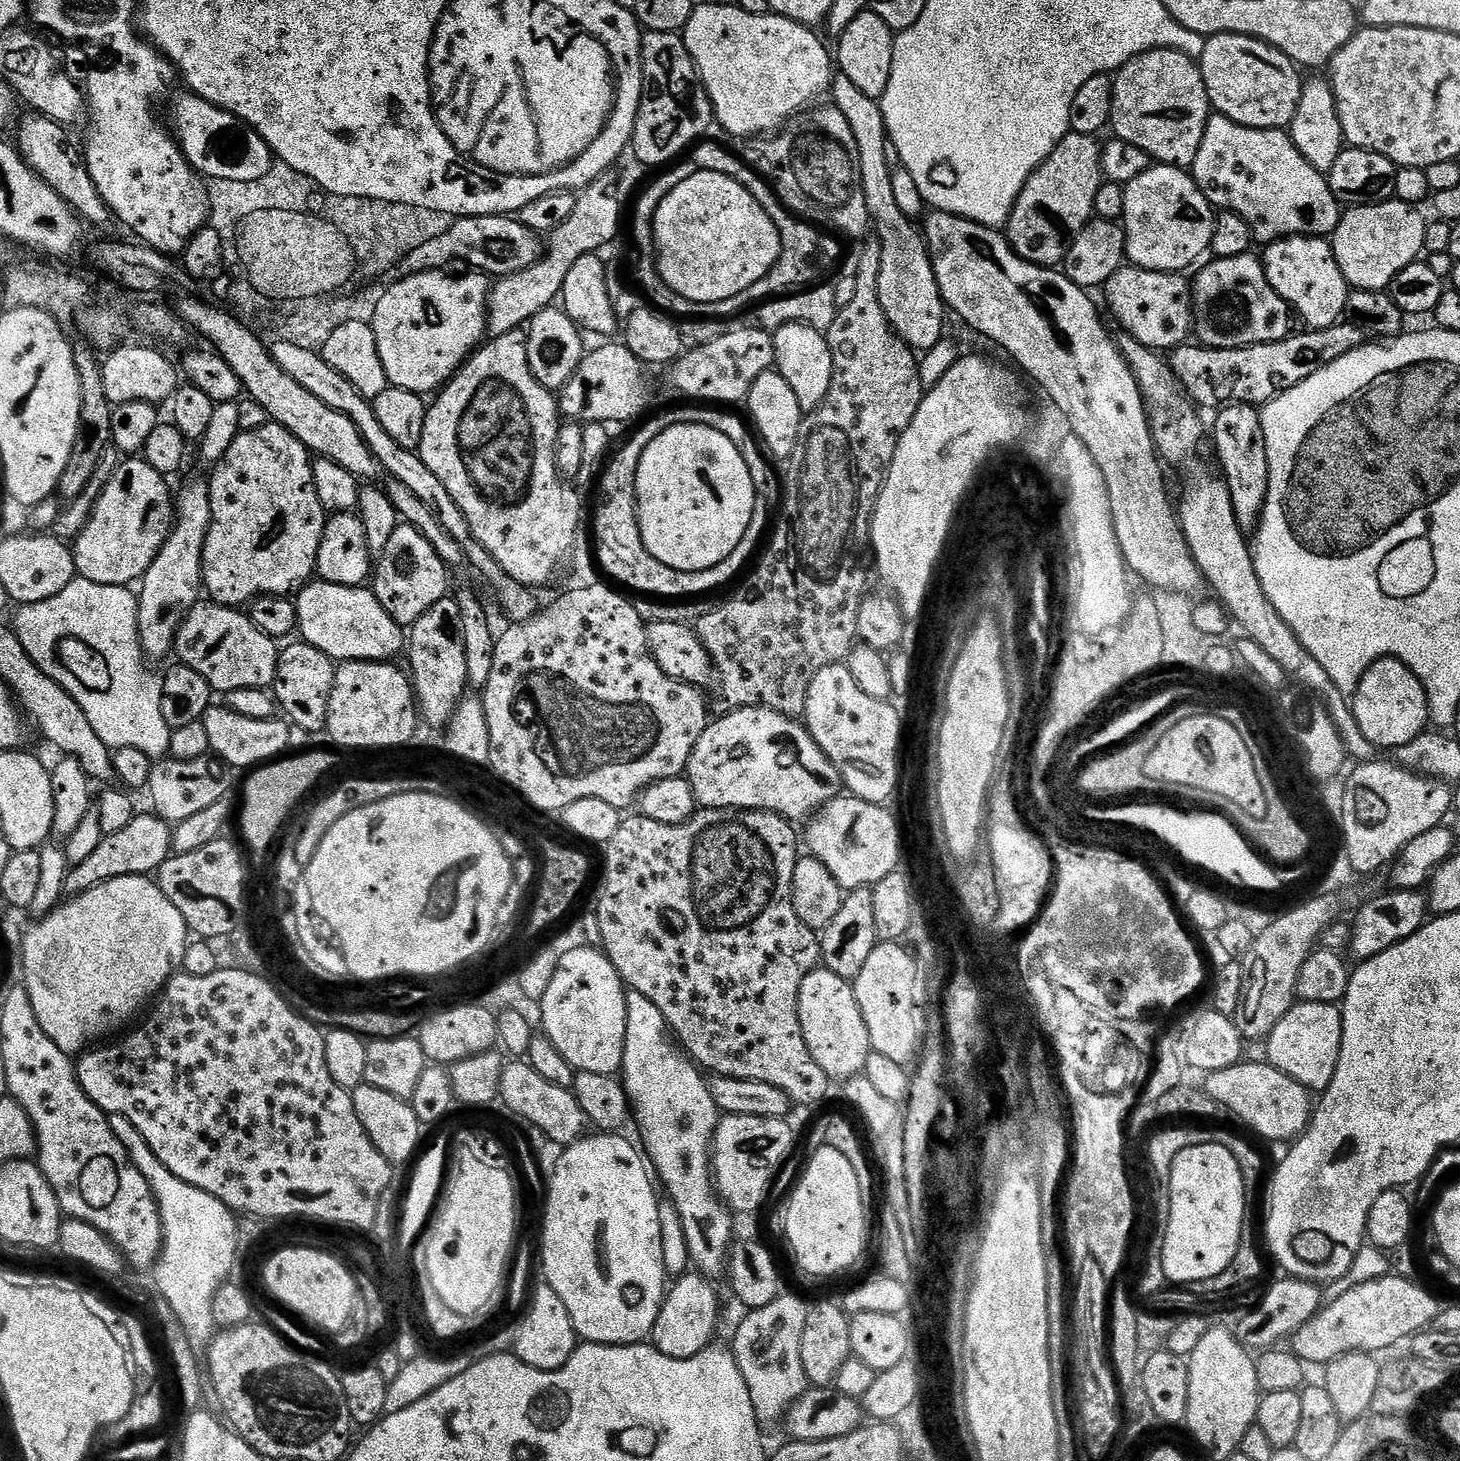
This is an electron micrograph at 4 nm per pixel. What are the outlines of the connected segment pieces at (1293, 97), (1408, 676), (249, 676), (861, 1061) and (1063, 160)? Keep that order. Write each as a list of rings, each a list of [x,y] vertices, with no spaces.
[[[1220,32],[1217,36],[1207,37],[1204,49],[1198,57],[1202,82],[1206,86],[1208,103],[1219,115],[1233,120],[1243,128],[1279,128],[1287,129],[1298,110],[1302,76],[1299,76],[1297,65],[1285,52],[1257,40],[1254,36],[1240,36],[1237,32]]]
[[[1381,656],[1369,666],[1350,703],[1362,734],[1366,734],[1368,741],[1380,750],[1394,750],[1406,746],[1406,742],[1414,742],[1414,738],[1421,736],[1430,724],[1428,699],[1422,682],[1393,656]]]
[[[201,598],[182,621],[174,647],[179,663],[190,666],[210,682],[213,693],[227,694],[243,688],[271,689],[276,680],[280,648],[240,608],[228,608],[211,598]]]
[[[815,968],[802,982],[802,990],[798,994],[798,1018],[802,1022],[802,1034],[814,1062],[818,1062],[818,1066],[822,1066],[822,1070],[826,1070],[833,1081],[843,1082],[863,1073],[868,1053],[872,1051],[872,1043],[866,1022],[862,1018],[862,1010],[858,1006],[855,987],[849,981],[838,978],[838,974],[834,974],[829,968]]]
[[[1069,131],[1054,146],[1050,158],[1030,174],[1022,186],[1022,194],[1012,207],[1006,225],[1006,235],[1013,250],[1039,268],[1063,265],[1066,254],[1077,234],[1093,219],[1094,198],[1100,185],[1105,183],[1102,170],[1102,144],[1096,136]]]

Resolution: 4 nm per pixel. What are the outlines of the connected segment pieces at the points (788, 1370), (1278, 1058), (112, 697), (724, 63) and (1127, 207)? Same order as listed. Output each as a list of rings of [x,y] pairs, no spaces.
[[[781,1294],[770,1306],[751,1309],[736,1332],[736,1341],[730,1344],[761,1425],[777,1423],[809,1387],[806,1370],[802,1370],[802,1330],[808,1310],[809,1305],[798,1297]]]
[[[1322,1002],[1293,1004],[1282,1022],[1278,1022],[1278,1026],[1274,1026],[1274,1030],[1266,1038],[1267,1044],[1267,1063],[1275,1066],[1282,1074],[1294,1078],[1294,1082],[1298,1082],[1303,1088],[1316,1094],[1324,1093],[1338,1066],[1342,1046],[1342,1018],[1339,1007]]]
[[[77,575],[76,579],[70,582],[70,586],[66,586],[66,590],[62,590],[62,594],[58,594],[54,598],[46,598],[46,602],[25,604],[15,610],[17,612],[14,631],[17,638],[22,642],[26,654],[30,654],[32,661],[47,676],[54,678],[54,682],[58,682],[58,686],[62,686],[62,690],[66,690],[70,694],[70,698],[74,698],[74,702],[78,702],[78,706],[82,706],[82,714],[86,714],[86,722],[90,722],[90,726],[94,726],[94,734],[98,734],[98,738],[102,738],[103,744],[108,749],[128,748],[140,750],[154,762],[168,756],[173,728],[166,726],[166,718],[162,718],[162,686],[164,681],[159,675],[155,676],[144,665],[146,655],[143,646],[140,644],[139,636],[139,599],[137,593],[131,587],[123,584],[99,584],[98,582],[90,582],[85,576]]]
[[[697,3],[690,22],[682,33],[686,50],[694,58],[704,89],[712,103],[714,120],[732,136],[756,136],[759,132],[775,133],[795,112],[800,112],[811,100],[827,97],[832,86],[834,56],[807,24],[787,20],[785,16],[746,14],[738,6],[714,6]]]
[[[1156,164],[1146,170],[1146,174],[1138,174],[1138,178],[1134,178],[1134,182],[1124,185],[1124,215],[1122,217],[1122,227],[1124,237],[1128,239],[1126,242],[1126,250],[1128,251],[1127,259],[1131,261],[1135,267],[1145,268],[1146,270],[1154,270],[1155,272],[1175,272],[1183,273],[1183,268],[1188,268],[1203,252],[1207,253],[1212,246],[1214,238],[1214,226],[1216,225],[1217,213],[1212,207],[1212,203],[1204,197],[1202,190],[1196,185],[1196,181],[1185,169],[1175,168],[1169,164]]]

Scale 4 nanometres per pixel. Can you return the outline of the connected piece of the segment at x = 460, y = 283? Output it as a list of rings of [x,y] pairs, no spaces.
[[[437,270],[435,272],[423,272],[417,276],[405,276],[397,279],[397,284],[392,284],[380,296],[380,301],[376,304],[376,313],[370,316],[370,323],[374,330],[374,338],[378,342],[378,358],[382,358],[382,366],[386,370],[386,378],[389,385],[402,390],[410,390],[421,394],[435,393],[437,389],[448,383],[457,372],[460,371],[462,365],[467,361],[473,352],[481,347],[482,341],[486,336],[488,326],[488,294],[490,291],[490,280],[485,273],[475,270],[465,271],[465,276],[447,276],[447,271]]]

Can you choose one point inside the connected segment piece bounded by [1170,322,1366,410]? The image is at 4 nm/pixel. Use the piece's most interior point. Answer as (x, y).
(1214, 378)

